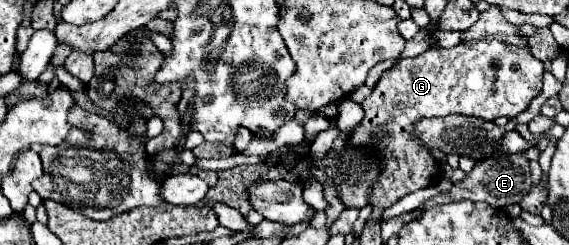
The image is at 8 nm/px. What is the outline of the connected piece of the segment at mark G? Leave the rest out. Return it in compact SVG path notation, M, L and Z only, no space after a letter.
M487 36L481 40L473 40L473 42L461 42L455 48L435 46L415 58L401 58L399 62L395 62L393 68L383 72L383 76L377 82L377 86L373 88L371 96L367 96L361 104L365 110L365 118L361 120L361 124L357 126L357 130L353 132L353 136L349 140L353 146L375 144L383 150L383 174L381 174L379 182L375 184L375 190L371 192L371 198L369 198L369 202L373 204L371 218L381 216L383 210L387 210L389 206L393 206L407 194L427 188L431 184L431 180L437 178L441 172L441 166L431 156L431 152L423 150L423 146L419 146L419 142L415 142L415 138L409 130L419 118L471 114L475 118L489 120L489 122L493 122L497 116L505 116L511 120L511 118L519 116L521 112L525 112L529 108L531 100L541 94L543 72L545 72L543 62L533 58L529 46L511 46L503 40L499 40L497 36Z

